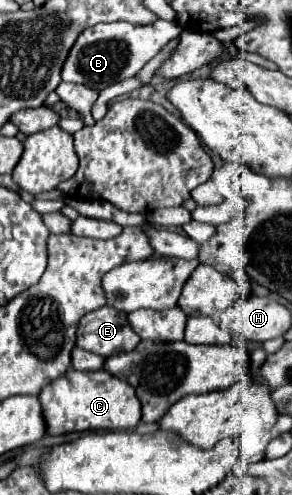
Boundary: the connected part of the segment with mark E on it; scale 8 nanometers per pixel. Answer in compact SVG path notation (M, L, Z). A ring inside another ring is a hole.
M107 305L85 315L77 327L77 347L103 357L133 351L139 341L127 315Z

